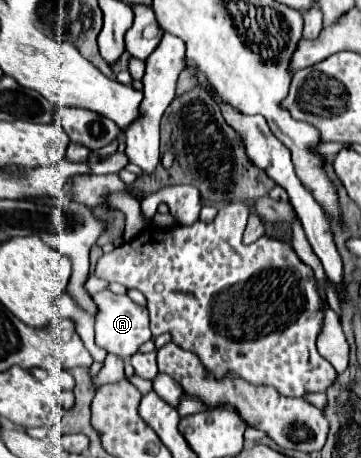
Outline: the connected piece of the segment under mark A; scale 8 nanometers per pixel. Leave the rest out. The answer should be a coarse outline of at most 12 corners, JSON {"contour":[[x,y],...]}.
{"contour":[[94,294],[96,344],[126,360],[152,338],[148,310]]}

